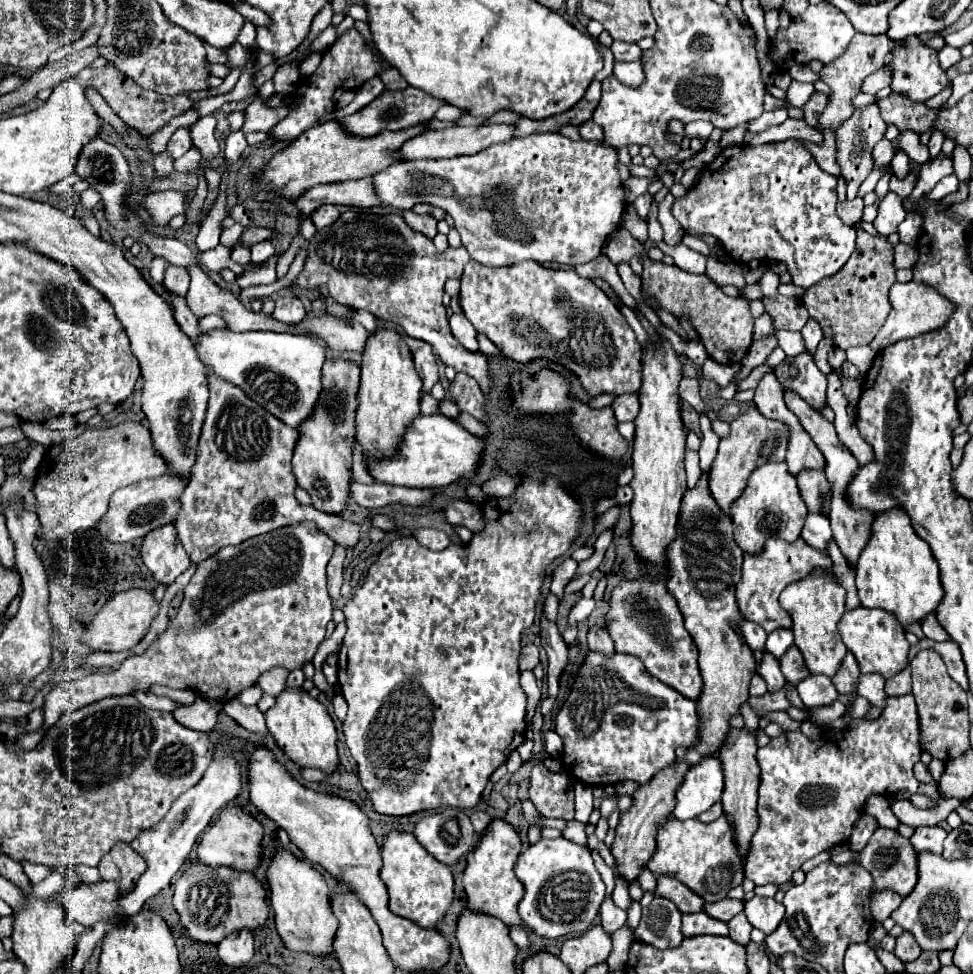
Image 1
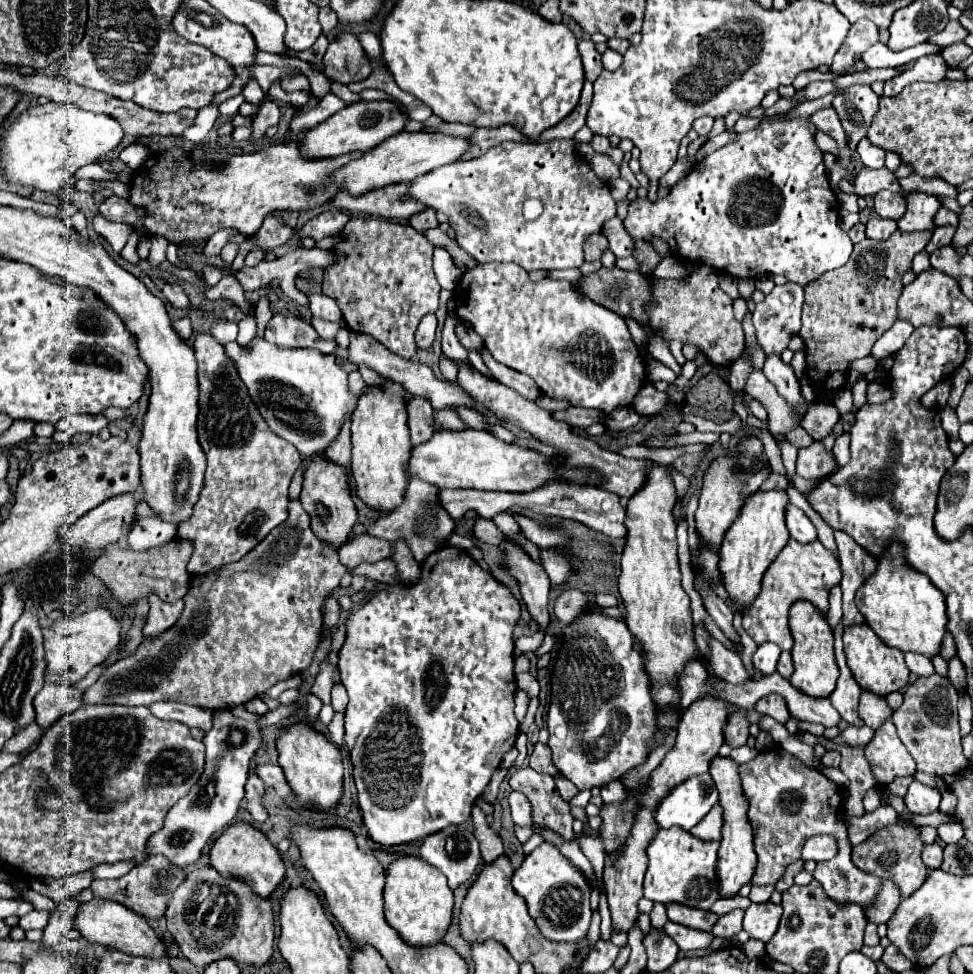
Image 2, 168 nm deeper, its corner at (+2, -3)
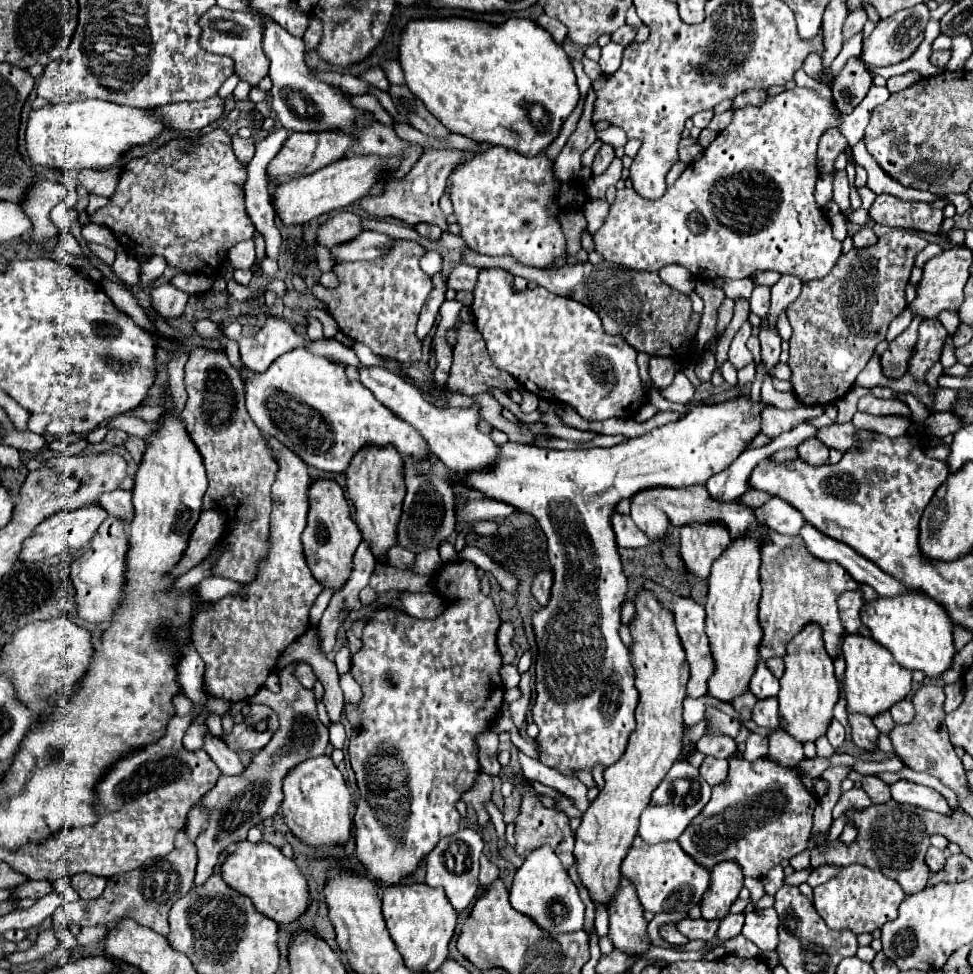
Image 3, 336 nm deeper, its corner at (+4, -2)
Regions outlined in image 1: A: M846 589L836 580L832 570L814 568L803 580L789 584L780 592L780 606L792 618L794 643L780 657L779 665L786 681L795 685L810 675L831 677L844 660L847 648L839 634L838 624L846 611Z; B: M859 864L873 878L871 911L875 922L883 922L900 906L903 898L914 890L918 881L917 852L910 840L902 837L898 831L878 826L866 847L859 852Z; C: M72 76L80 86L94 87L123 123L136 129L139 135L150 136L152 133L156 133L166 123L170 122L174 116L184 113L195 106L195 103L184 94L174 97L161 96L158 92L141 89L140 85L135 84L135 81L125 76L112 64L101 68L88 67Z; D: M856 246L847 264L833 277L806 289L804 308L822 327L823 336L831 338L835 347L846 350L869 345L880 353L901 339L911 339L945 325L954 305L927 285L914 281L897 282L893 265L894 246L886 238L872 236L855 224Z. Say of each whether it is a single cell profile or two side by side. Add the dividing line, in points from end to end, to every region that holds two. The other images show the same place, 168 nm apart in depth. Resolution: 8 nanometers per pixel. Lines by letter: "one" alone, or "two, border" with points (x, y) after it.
A: two, border (792, 644), (800, 651), (804, 664), (810, 674)
B: two, border (873, 892), (890, 889), (903, 897)
C: one
D: two, border (896, 281), (888, 290), (889, 313), (869, 344)

